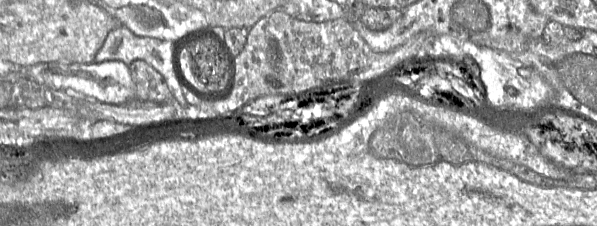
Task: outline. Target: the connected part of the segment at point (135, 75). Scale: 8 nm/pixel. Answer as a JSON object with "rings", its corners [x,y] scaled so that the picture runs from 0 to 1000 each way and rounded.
{"rings":[[[224,265],[216,305],[228,389],[228,438],[271,451],[288,434],[288,407],[270,323],[241,265]]]}

